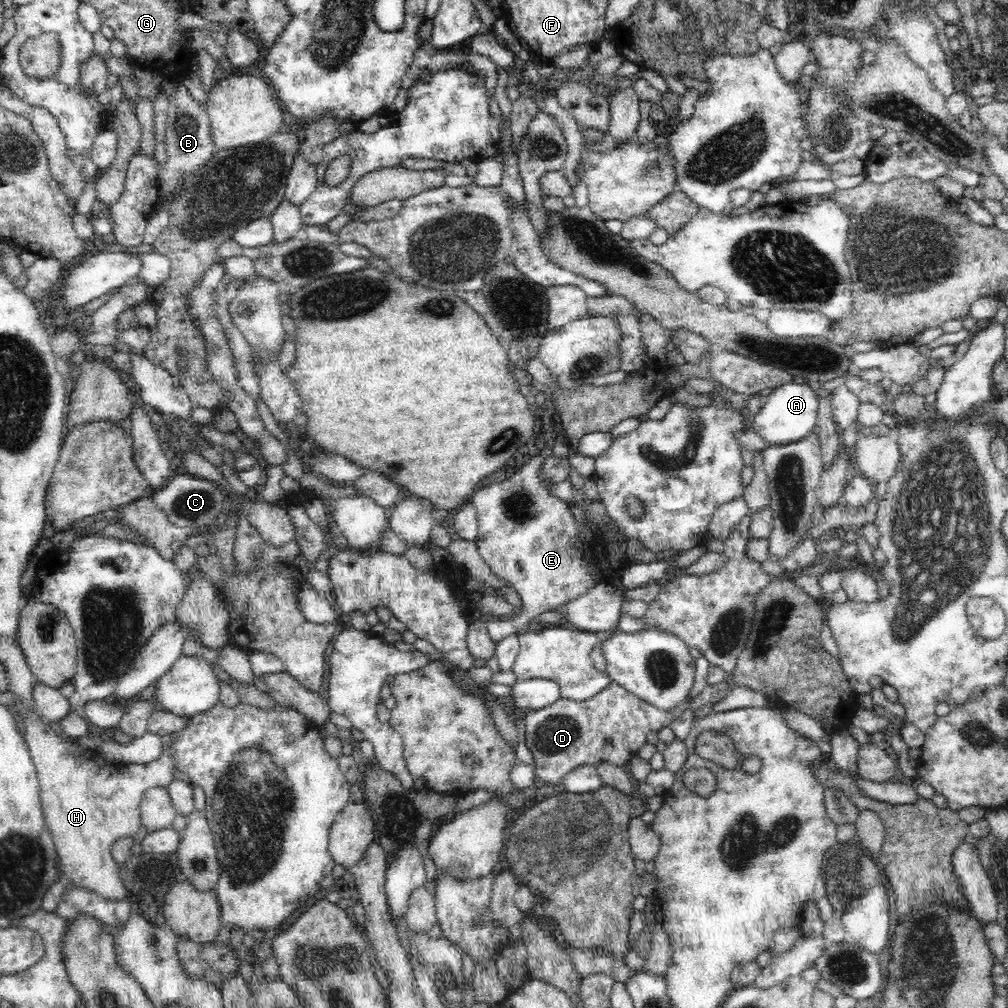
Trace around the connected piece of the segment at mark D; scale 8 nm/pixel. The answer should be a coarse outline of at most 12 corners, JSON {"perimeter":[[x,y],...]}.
{"perimeter":[[610,681],[523,715],[536,783],[583,764],[625,767],[706,686],[660,710]]}

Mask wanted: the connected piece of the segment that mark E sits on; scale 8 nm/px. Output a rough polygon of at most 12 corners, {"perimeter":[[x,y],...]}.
{"perimeter":[[552,446],[471,497],[474,543],[519,595],[486,618],[494,644],[603,580],[566,501]]}

